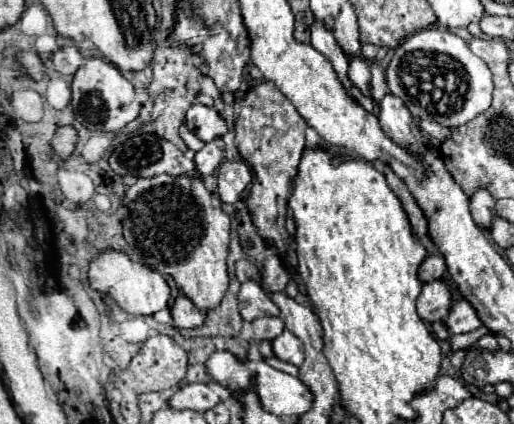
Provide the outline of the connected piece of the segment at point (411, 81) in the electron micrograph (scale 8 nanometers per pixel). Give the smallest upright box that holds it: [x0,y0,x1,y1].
[387,27,495,127]

